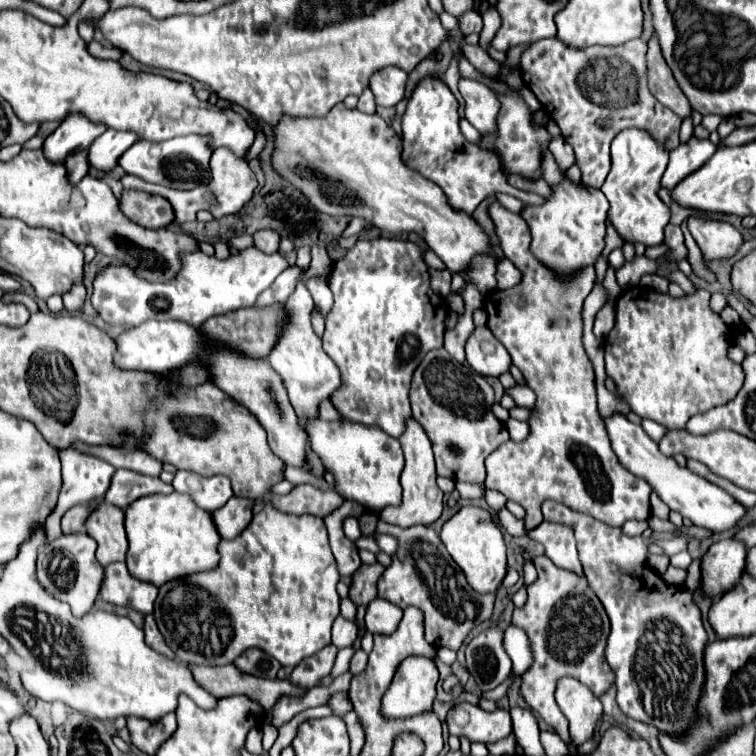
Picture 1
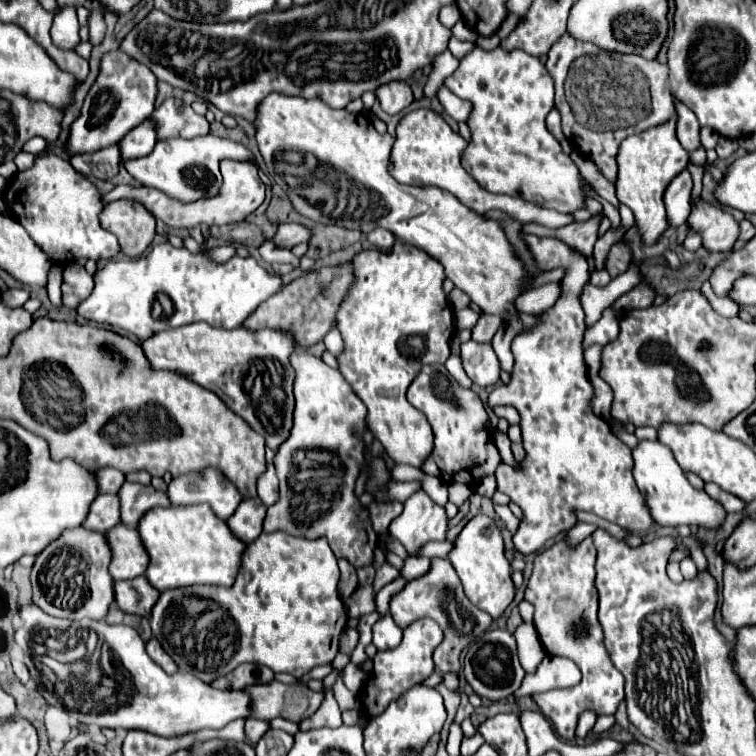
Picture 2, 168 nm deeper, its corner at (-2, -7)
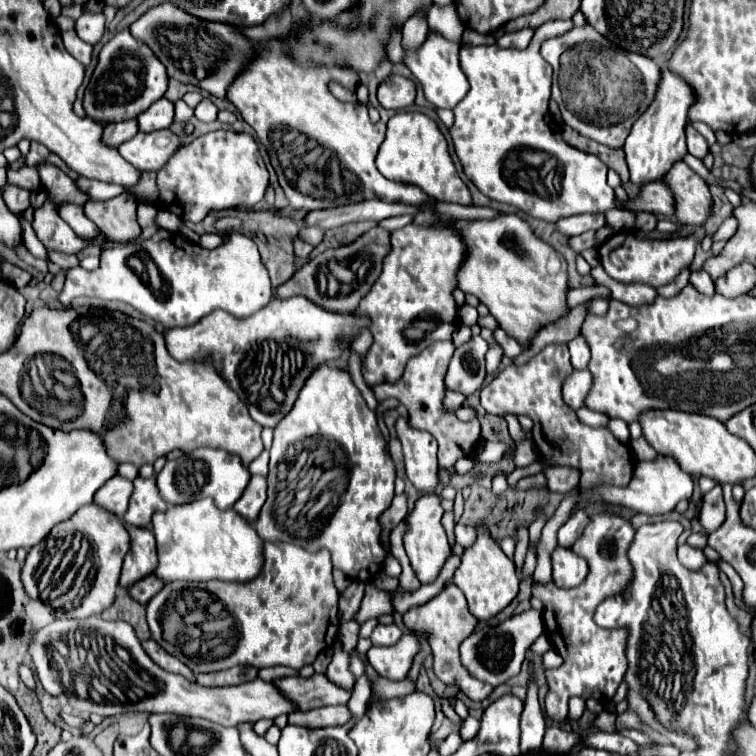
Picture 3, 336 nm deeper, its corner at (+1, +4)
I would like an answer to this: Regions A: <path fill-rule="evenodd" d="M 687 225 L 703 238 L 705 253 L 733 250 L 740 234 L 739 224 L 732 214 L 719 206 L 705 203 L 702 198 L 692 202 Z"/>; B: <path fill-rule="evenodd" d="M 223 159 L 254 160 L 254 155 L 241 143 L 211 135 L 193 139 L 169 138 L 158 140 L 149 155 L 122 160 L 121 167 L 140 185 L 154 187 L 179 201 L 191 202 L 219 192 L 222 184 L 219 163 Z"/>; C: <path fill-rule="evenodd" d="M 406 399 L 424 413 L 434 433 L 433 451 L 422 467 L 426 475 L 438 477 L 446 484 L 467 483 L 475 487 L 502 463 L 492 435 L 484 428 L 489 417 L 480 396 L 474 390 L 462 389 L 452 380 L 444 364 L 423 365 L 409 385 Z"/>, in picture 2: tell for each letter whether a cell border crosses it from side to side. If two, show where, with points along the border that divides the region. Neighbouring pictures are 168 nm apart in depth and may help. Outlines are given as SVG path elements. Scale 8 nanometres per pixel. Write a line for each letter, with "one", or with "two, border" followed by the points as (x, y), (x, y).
A: one
B: one
C: one

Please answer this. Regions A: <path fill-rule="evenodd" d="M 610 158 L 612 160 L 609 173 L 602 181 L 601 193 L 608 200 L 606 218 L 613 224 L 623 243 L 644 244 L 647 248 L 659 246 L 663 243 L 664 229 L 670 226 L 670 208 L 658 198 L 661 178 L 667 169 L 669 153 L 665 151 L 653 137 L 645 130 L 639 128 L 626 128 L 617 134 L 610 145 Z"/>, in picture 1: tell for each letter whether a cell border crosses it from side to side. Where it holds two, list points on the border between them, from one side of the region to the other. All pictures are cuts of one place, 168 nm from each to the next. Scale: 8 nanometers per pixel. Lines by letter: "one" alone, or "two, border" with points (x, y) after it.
A: one

